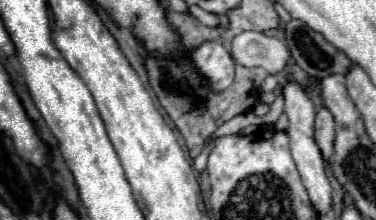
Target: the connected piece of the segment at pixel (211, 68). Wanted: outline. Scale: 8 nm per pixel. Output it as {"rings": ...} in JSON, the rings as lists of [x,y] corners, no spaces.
{"rings":[[[204,42],[194,50],[194,64],[210,80],[212,88],[224,90],[234,80],[234,60],[220,42]]]}

